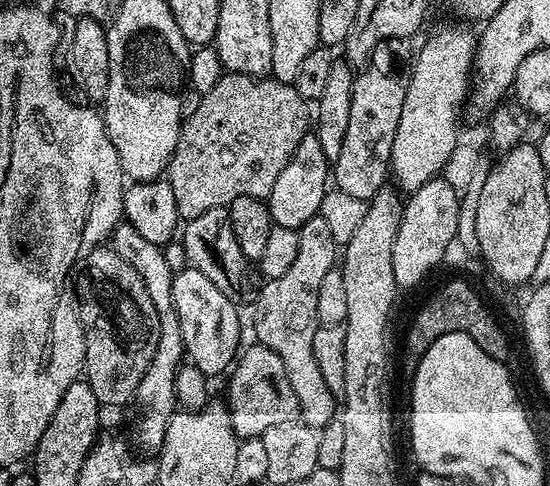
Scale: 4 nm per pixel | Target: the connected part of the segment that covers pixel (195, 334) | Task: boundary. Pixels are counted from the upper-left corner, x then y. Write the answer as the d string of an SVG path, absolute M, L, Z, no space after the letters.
M189 267L174 276L174 311L178 311L184 352L190 364L198 367L198 371L205 373L209 379L216 379L219 373L227 374L230 366L237 360L238 350L241 348L241 310L237 305L230 299L226 299L226 295L222 295L222 291L218 291L218 287L214 287L214 283L210 283L210 279L206 279L206 275L202 275L202 271Z

